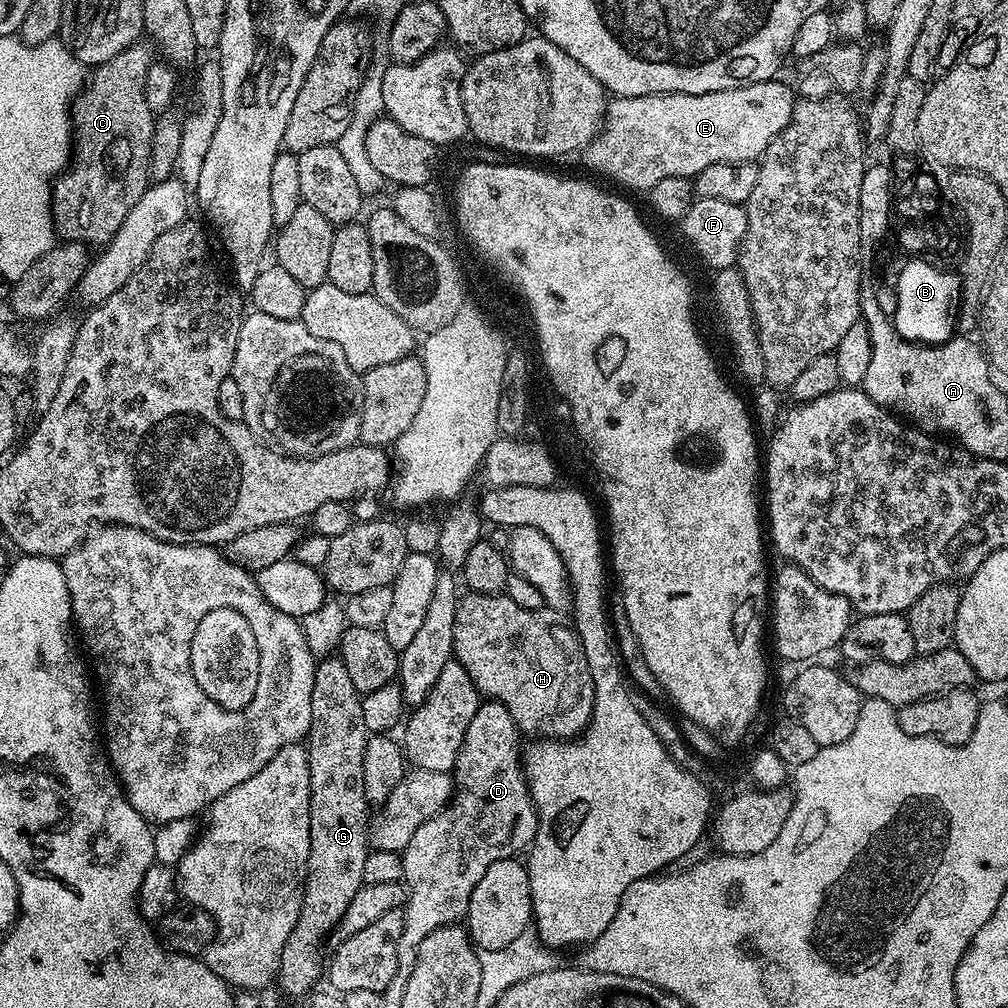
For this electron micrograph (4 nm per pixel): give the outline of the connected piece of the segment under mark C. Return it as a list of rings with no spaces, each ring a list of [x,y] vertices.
[[[137,42],[131,44],[126,50],[122,50],[122,54],[114,54],[114,58],[110,58],[110,62],[102,62],[95,65],[91,69],[90,75],[87,77],[86,83],[80,89],[79,94],[75,96],[70,105],[70,119],[72,121],[72,131],[74,133],[74,155],[67,168],[56,177],[52,186],[52,219],[56,222],[57,233],[65,241],[78,240],[85,246],[103,246],[114,238],[114,234],[122,226],[122,222],[126,222],[126,214],[130,214],[130,206],[134,206],[134,202],[138,202],[138,198],[142,198],[142,194],[146,191],[150,183],[148,171],[150,170],[150,146],[154,138],[154,130],[156,129],[157,117],[150,110],[150,106],[146,102],[146,70],[154,63],[153,45],[146,42]]]

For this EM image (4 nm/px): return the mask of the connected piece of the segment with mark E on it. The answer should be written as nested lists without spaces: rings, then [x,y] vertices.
[[[780,78],[706,94],[670,92],[667,96],[618,96],[607,101],[601,130],[583,148],[582,157],[594,171],[617,180],[624,188],[647,190],[654,182],[662,182],[662,178],[695,178],[706,166],[759,161],[770,142],[786,130],[797,103],[797,93],[791,87],[788,89]]]

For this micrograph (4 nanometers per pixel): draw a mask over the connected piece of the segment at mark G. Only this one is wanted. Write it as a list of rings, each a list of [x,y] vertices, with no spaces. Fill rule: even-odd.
[[[339,655],[323,657],[316,665],[314,674],[314,694],[312,695],[312,725],[306,737],[308,761],[310,762],[310,858],[308,878],[304,883],[304,901],[298,922],[282,946],[282,958],[278,973],[278,988],[285,997],[307,997],[326,972],[326,964],[320,961],[320,947],[346,914],[350,898],[358,894],[364,883],[364,867],[370,851],[370,801],[363,788],[363,754],[370,733],[363,721],[362,693],[354,690],[354,682],[346,671]]]

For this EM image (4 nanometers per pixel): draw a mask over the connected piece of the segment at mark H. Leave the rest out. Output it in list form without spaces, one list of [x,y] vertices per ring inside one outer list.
[[[468,594],[461,599],[456,611],[456,621],[454,622],[454,650],[453,657],[470,674],[474,686],[480,691],[481,697],[489,700],[496,700],[502,706],[510,710],[514,722],[520,725],[521,733],[537,732],[540,738],[576,738],[588,727],[594,710],[594,676],[590,674],[590,666],[586,662],[586,650],[580,640],[580,635],[576,633],[575,627],[571,623],[564,621],[566,618],[563,611],[556,611],[547,606],[538,609],[527,609],[518,606],[518,603],[511,600],[507,594],[497,594],[494,596],[482,596],[479,594]]]

